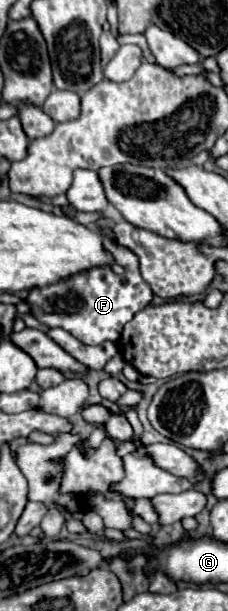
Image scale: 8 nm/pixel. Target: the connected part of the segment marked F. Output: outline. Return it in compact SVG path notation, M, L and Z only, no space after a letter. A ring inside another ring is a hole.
M104 243L112 255L116 255L116 263L124 269L122 275L116 275L112 267L108 271L100 271L100 267L92 267L92 271L80 271L80 275L70 275L68 279L60 279L60 283L52 283L48 287L30 289L26 303L30 305L30 313L48 327L60 327L70 331L76 339L86 345L100 345L102 341L118 341L124 325L146 305L152 303L152 289L140 275L138 257L128 251L128 247L120 243Z

